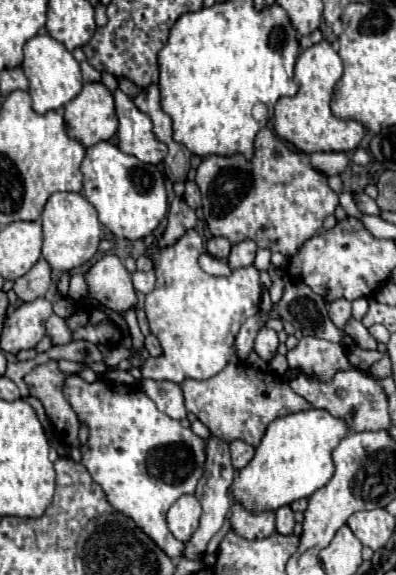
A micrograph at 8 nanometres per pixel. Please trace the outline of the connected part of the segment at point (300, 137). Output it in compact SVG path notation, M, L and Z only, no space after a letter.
M321 41L305 51L299 53L297 63L295 63L295 79L299 83L299 91L295 97L283 97L277 101L275 111L273 111L273 129L275 133L295 145L303 153L349 153L355 151L365 137L365 129L357 121L343 121L337 119L331 109L331 95L335 83L343 75L343 63L339 55L333 51L331 43Z

